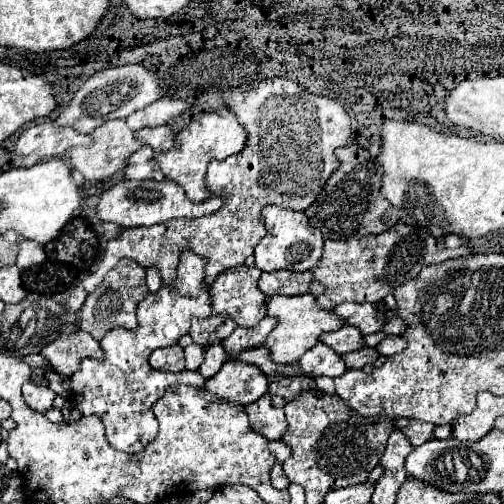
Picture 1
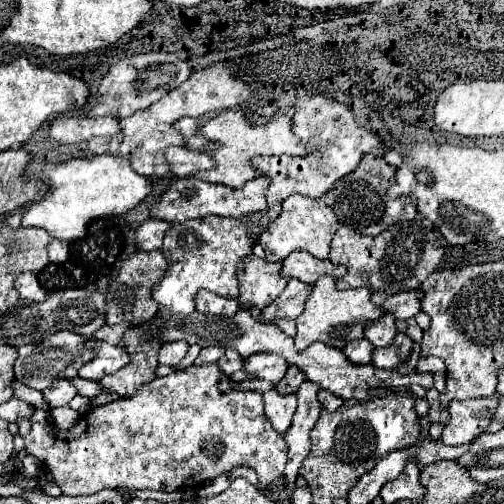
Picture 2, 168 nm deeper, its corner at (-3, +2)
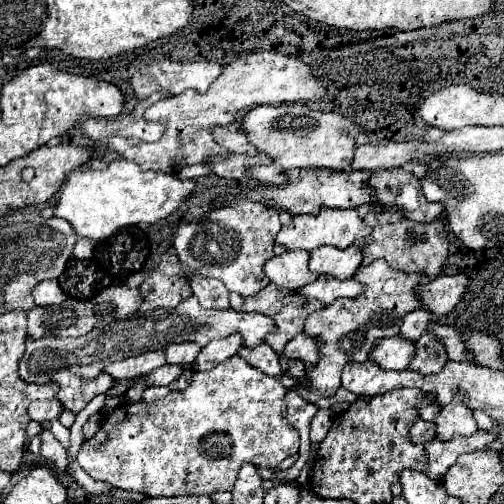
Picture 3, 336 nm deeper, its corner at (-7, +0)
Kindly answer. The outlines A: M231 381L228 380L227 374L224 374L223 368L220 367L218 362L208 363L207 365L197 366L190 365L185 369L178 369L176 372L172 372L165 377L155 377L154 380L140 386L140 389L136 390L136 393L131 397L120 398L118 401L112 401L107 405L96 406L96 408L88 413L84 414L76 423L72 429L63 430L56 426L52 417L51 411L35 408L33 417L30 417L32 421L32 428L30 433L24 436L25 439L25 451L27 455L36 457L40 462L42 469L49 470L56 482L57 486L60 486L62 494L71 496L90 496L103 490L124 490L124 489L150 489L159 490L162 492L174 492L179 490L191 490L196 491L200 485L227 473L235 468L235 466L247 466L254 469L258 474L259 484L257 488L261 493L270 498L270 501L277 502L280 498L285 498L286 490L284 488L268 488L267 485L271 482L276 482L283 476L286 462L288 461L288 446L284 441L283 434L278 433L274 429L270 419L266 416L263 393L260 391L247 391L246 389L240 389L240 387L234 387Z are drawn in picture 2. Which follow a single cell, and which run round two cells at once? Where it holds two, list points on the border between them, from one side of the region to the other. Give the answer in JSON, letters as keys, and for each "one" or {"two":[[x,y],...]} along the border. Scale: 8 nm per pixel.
{"A":"one"}

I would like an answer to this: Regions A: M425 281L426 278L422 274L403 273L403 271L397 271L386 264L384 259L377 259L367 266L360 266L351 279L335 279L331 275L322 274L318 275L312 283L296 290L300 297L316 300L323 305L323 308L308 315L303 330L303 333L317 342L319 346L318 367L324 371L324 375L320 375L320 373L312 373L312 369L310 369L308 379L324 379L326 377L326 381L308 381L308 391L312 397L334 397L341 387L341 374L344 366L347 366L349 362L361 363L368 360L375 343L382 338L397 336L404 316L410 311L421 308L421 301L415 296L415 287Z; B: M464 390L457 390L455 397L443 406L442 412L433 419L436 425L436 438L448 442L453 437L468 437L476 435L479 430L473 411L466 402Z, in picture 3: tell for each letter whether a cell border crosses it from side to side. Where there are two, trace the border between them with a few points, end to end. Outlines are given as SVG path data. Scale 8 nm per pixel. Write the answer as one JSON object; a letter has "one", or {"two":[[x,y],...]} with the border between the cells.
{"A":{"two":[[352,278],[362,284],[364,288],[360,293],[352,297],[337,297],[323,306]]},"B":"one"}

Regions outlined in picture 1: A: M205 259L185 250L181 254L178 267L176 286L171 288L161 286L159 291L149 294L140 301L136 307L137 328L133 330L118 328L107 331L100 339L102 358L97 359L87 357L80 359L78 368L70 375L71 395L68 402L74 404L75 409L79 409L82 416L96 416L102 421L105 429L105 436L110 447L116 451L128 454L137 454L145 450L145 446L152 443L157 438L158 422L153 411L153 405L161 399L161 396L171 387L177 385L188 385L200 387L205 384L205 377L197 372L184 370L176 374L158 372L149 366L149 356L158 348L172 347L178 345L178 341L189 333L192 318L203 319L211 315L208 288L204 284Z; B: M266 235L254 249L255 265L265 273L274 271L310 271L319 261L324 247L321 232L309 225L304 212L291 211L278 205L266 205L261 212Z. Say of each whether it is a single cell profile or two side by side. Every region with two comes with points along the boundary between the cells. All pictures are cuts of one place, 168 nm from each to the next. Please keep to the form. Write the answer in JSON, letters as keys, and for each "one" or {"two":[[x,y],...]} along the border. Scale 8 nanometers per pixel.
{"A":"one","B":"one"}

